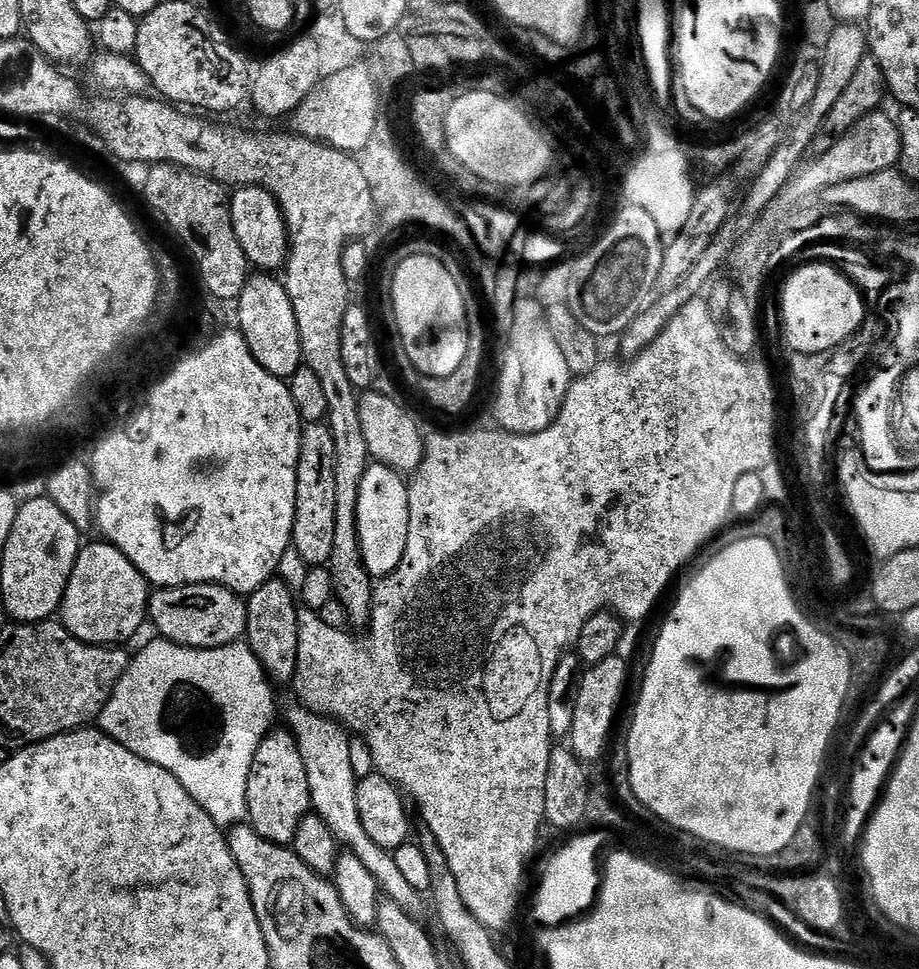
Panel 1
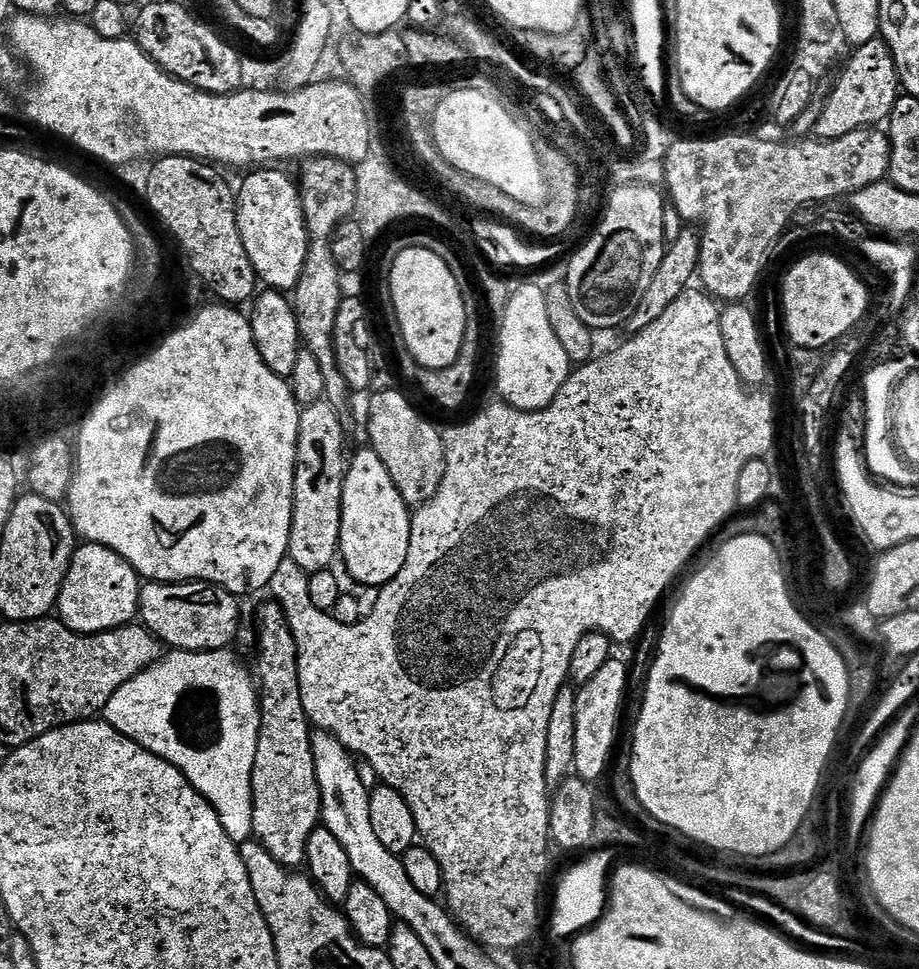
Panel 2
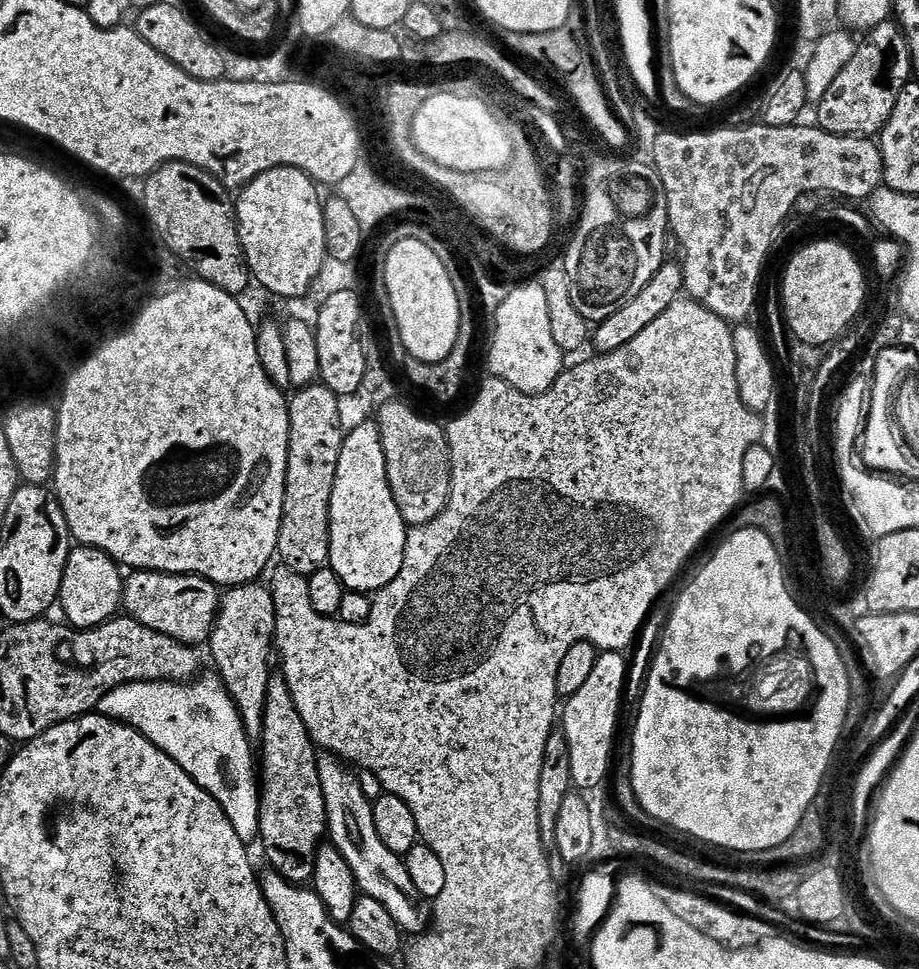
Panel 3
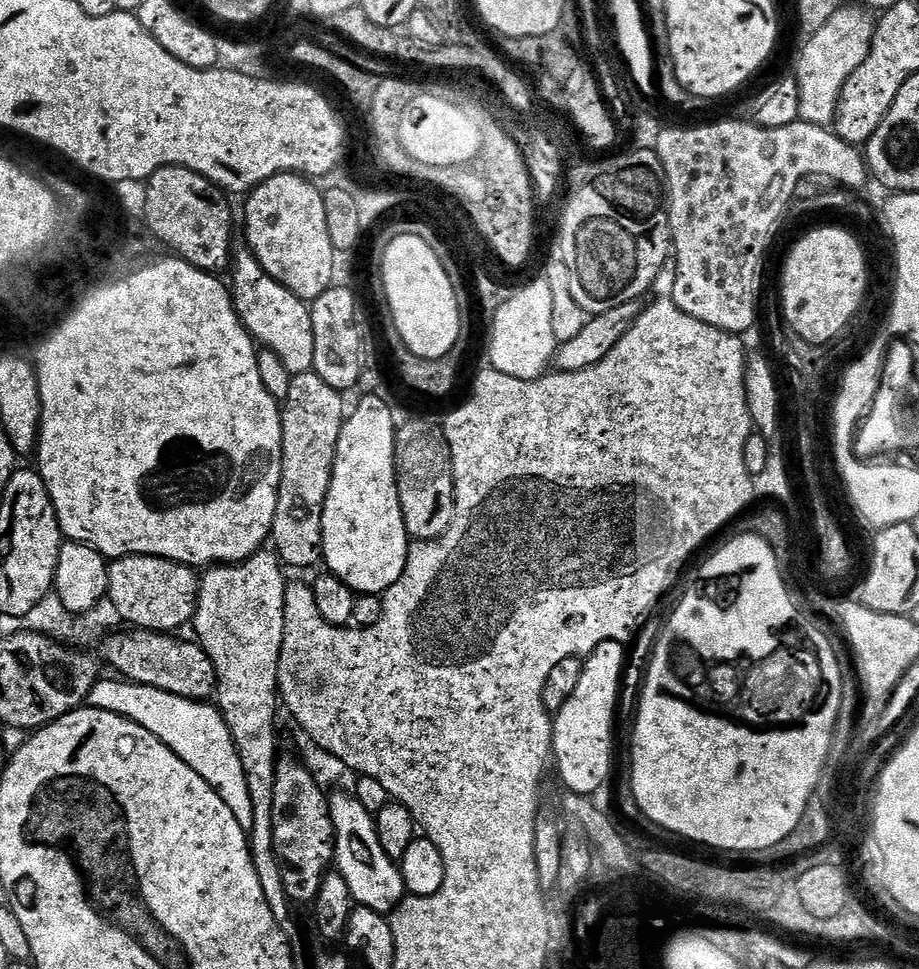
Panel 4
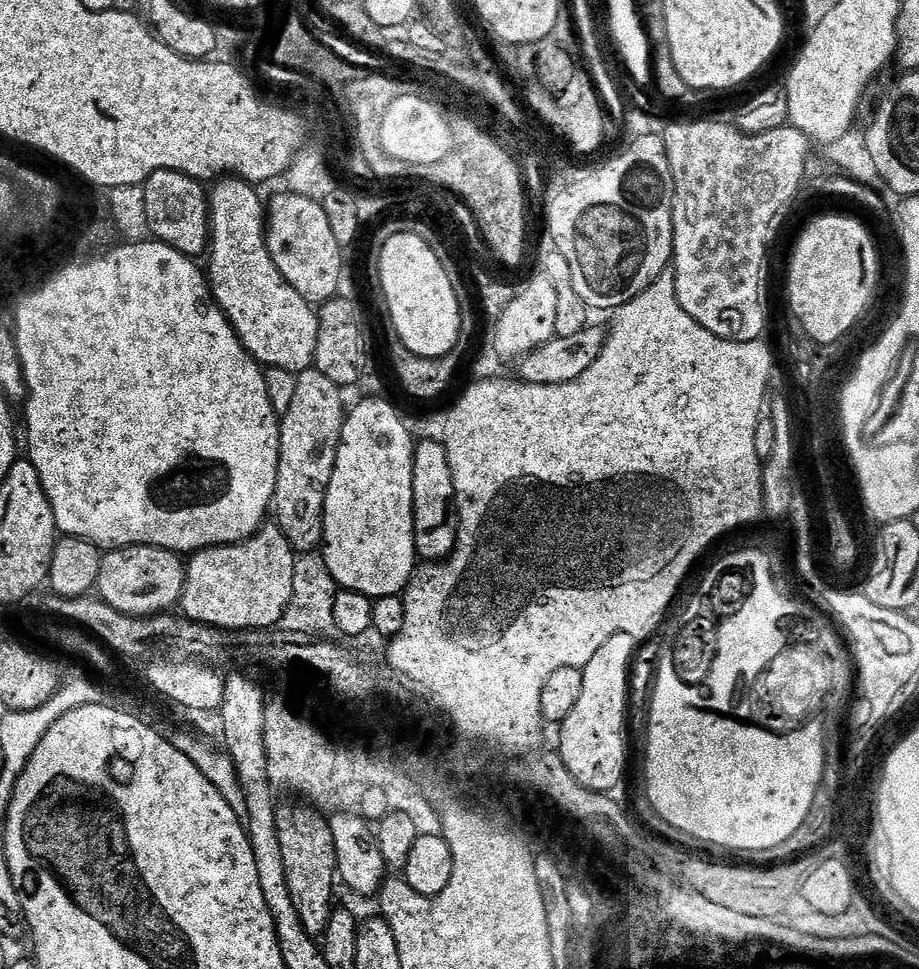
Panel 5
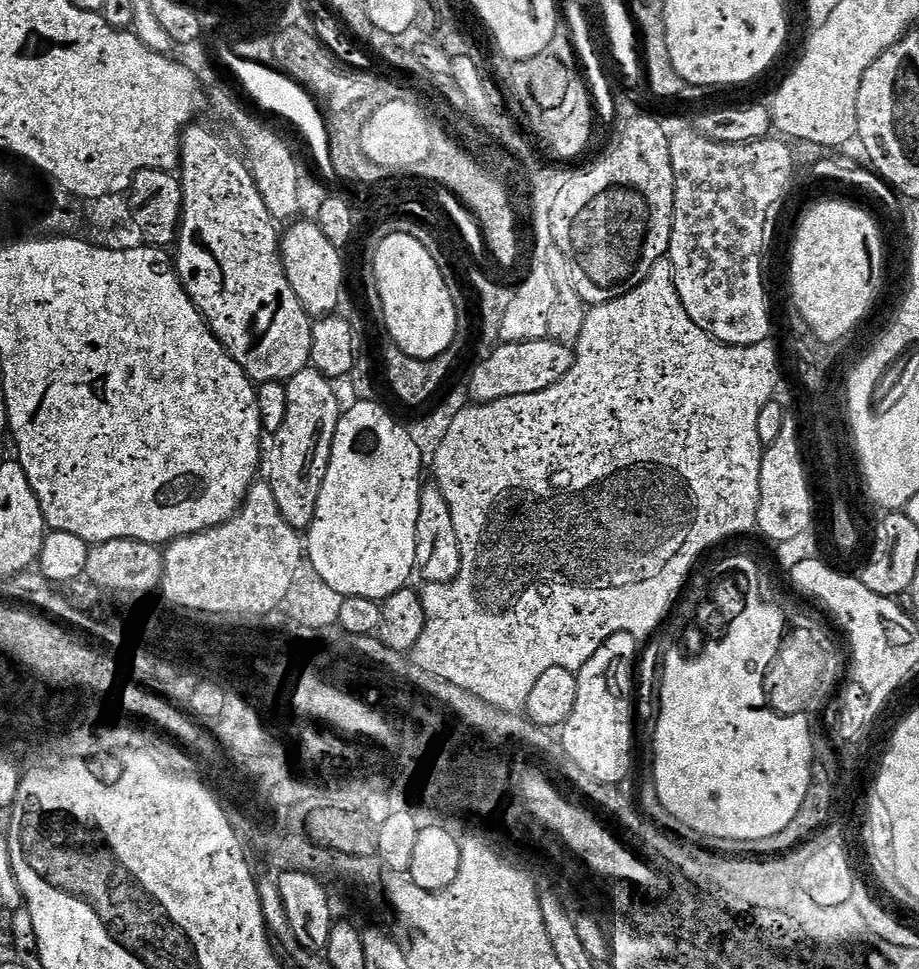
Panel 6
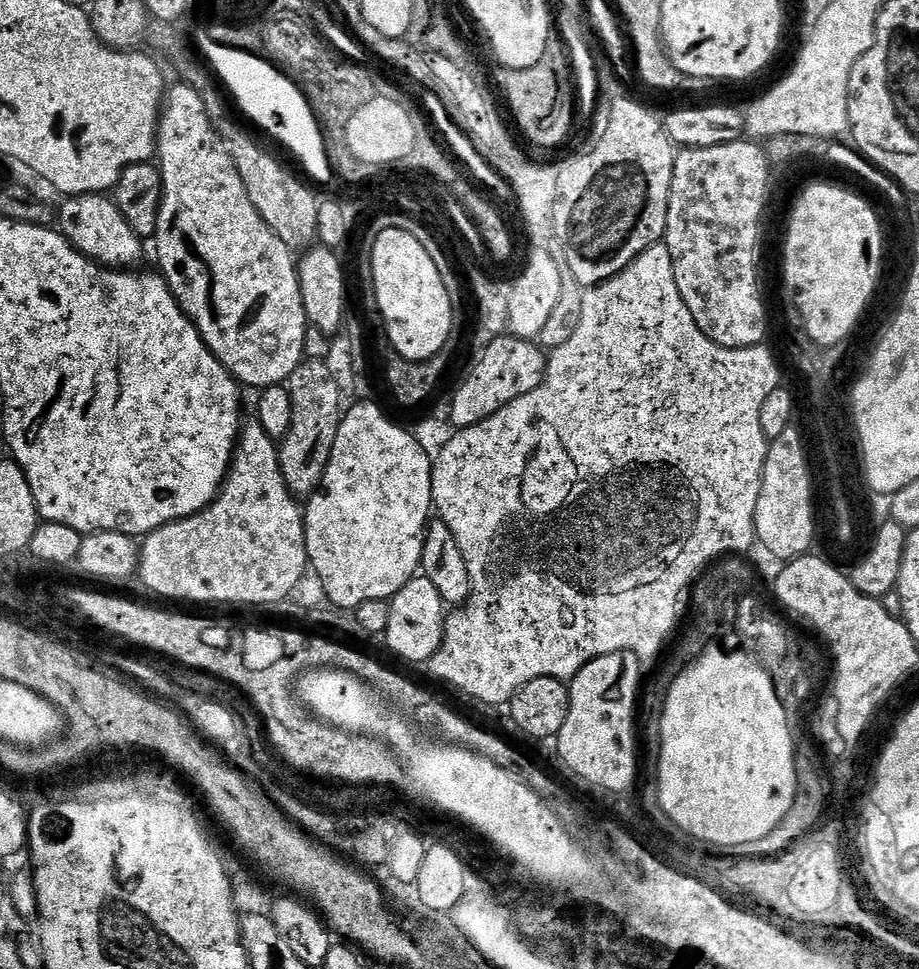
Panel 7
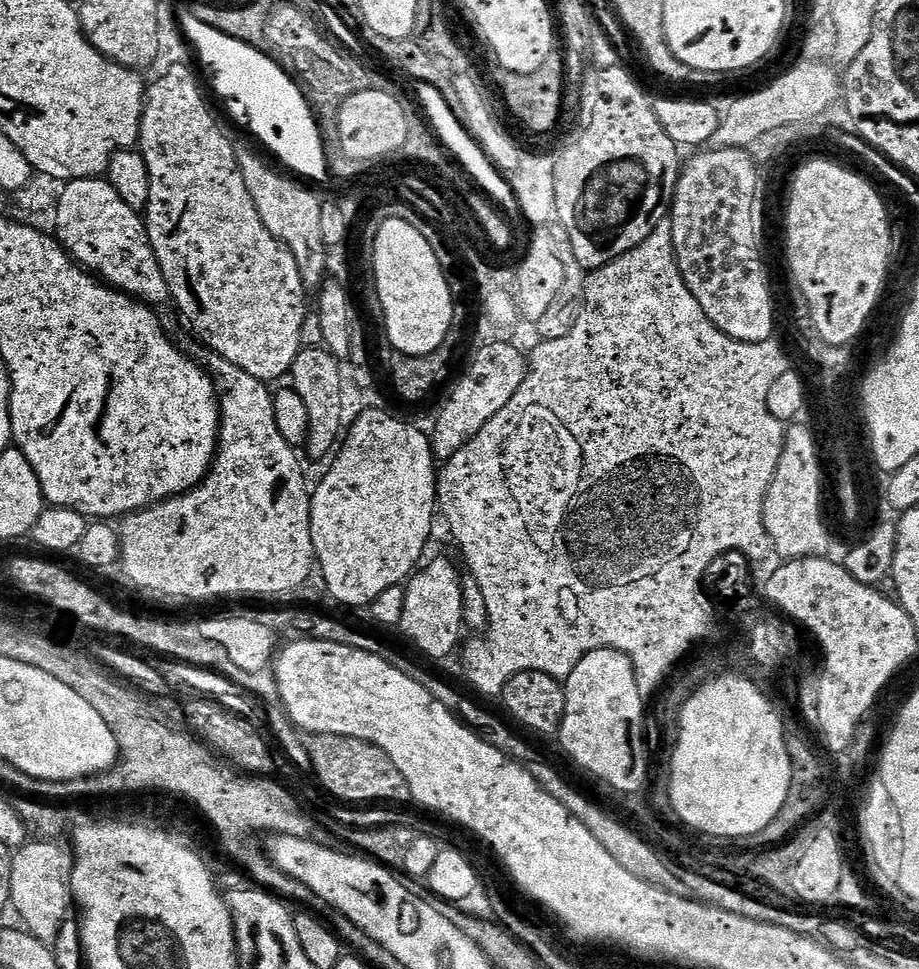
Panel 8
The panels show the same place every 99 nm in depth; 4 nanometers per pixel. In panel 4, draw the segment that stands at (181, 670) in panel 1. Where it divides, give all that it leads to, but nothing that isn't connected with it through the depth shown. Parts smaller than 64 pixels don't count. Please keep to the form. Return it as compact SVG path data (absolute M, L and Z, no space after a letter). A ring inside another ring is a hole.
M101 678L90 690L87 707L98 710L110 710L110 714L118 714L154 734L190 770L198 773L203 780L216 791L218 798L230 806L234 818L238 818L238 826L251 833L254 826L254 806L250 806L250 790L246 787L246 770L242 770L242 758L238 758L238 750L234 746L234 738L222 718L220 709L203 700L187 700L178 694L170 694L166 690L158 690L154 686L134 684L123 678Z

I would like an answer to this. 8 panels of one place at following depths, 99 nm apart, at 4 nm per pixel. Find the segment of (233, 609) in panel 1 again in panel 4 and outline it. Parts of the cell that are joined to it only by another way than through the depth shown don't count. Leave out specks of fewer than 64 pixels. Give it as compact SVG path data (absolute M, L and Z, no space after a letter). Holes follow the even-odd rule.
M123 556L121 560L112 560L108 565L107 597L118 606L118 611L125 625L146 632L175 633L175 628L183 624L191 625L197 610L197 594L199 592L199 575L195 569L173 560L163 560L157 556Z

